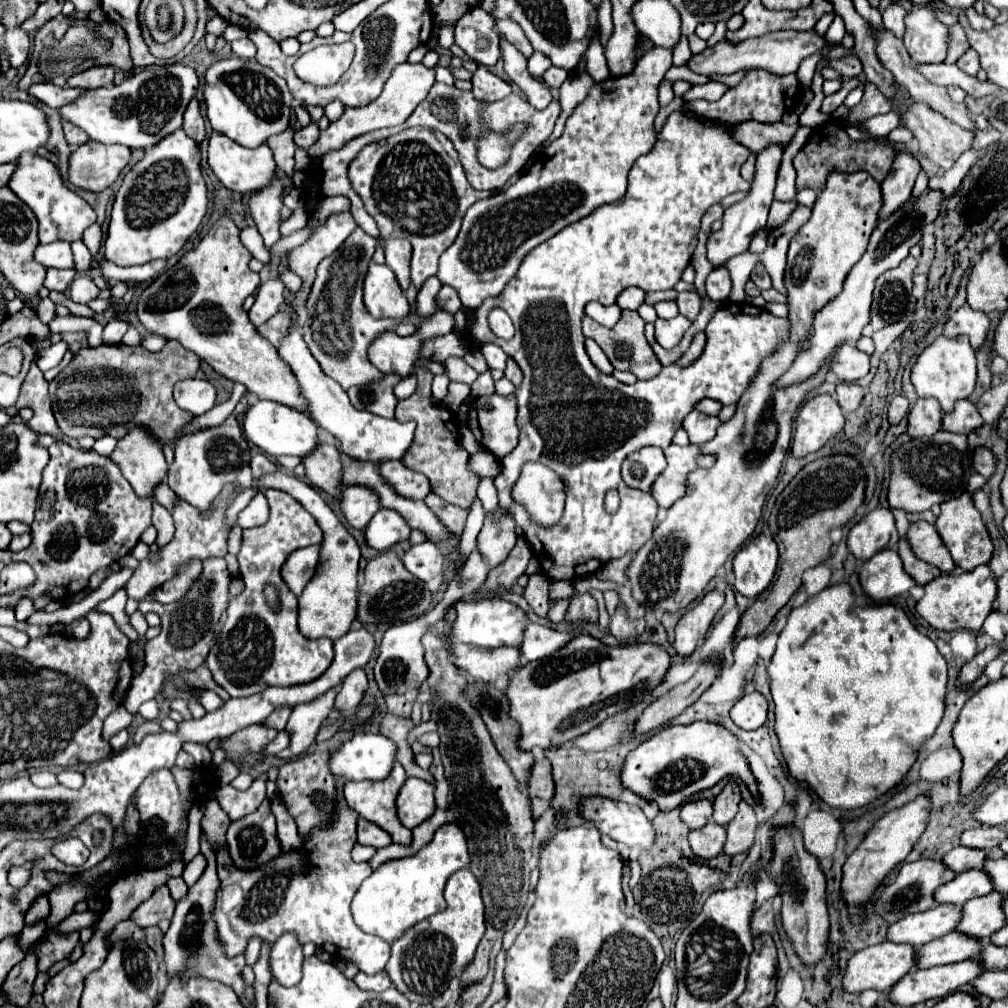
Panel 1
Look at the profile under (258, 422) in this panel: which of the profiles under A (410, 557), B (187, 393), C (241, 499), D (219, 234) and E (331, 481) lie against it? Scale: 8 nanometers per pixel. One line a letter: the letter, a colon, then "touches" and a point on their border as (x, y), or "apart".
A: apart
B: apart
C: apart
D: touches (282, 403)
E: touches (313, 451)

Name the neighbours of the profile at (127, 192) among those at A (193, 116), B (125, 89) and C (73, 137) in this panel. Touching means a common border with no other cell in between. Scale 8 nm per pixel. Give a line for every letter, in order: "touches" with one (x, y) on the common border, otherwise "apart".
A: touches (190, 135)
B: touches (162, 138)
C: apart

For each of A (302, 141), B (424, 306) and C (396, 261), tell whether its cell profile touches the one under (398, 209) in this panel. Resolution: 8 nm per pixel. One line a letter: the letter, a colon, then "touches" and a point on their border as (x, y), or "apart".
A: apart
B: touches (426, 280)
C: touches (411, 252)

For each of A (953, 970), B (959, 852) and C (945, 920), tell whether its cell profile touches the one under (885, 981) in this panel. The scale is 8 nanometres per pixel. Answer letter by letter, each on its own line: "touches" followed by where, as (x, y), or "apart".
A: touches (901, 979)
B: apart
C: touches (902, 943)

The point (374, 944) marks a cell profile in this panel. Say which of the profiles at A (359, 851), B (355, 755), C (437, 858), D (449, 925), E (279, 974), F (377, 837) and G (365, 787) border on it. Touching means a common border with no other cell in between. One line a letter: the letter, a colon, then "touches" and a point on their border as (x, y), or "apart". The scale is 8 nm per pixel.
A: touches (353, 859)
B: touches (343, 777)
C: touches (354, 920)
D: touches (389, 957)
E: touches (289, 932)
F: touches (356, 830)
G: touches (346, 801)

